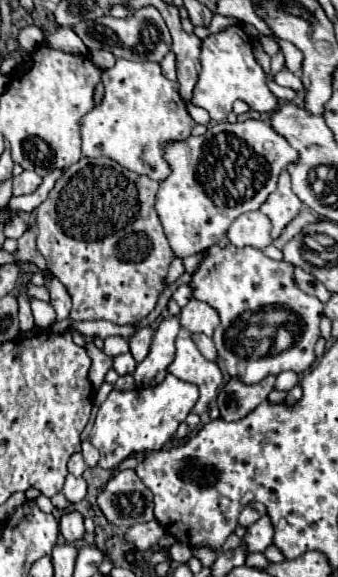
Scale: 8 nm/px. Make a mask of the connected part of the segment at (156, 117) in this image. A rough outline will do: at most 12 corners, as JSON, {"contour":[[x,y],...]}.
{"contour":[[119,58],[83,156],[157,182],[195,126],[157,62]]}

